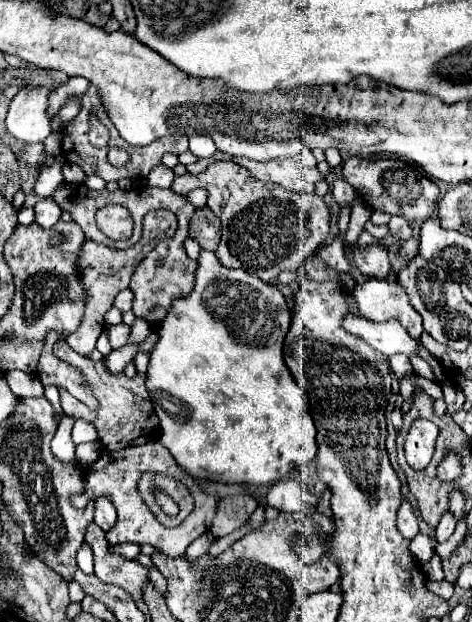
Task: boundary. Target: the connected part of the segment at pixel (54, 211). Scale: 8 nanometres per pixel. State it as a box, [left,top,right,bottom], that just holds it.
[35,198,61,228]

